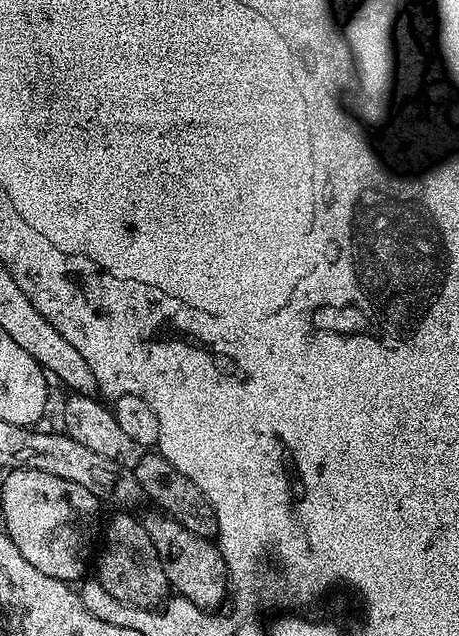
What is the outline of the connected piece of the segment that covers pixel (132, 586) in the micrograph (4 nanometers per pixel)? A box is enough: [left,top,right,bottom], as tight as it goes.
[98,511,170,609]

